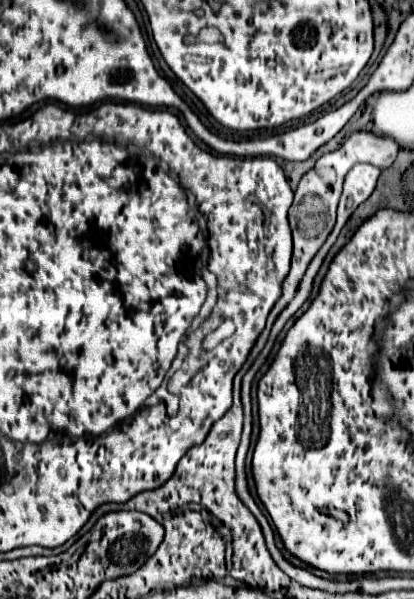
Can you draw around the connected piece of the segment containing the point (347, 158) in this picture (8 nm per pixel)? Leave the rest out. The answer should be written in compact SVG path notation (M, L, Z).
M354 131L340 149L332 153L324 153L316 165L302 175L298 189L294 193L294 203L290 207L290 225L294 237L294 253L292 253L292 267L290 271L306 271L310 259L316 255L324 239L330 235L334 221L336 221L336 205L342 193L344 175L356 163L372 163L380 169L390 167L398 153L398 143L392 137L380 137L370 131Z

